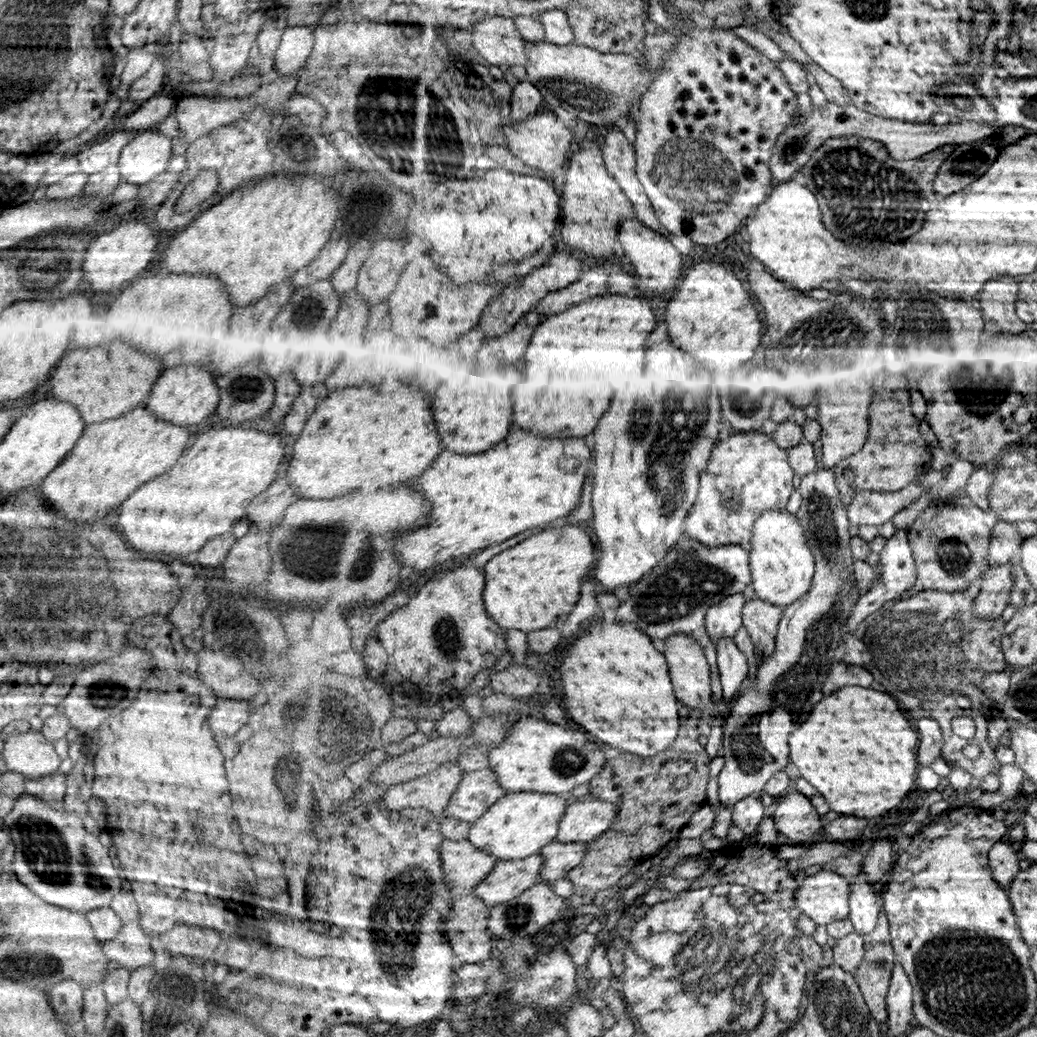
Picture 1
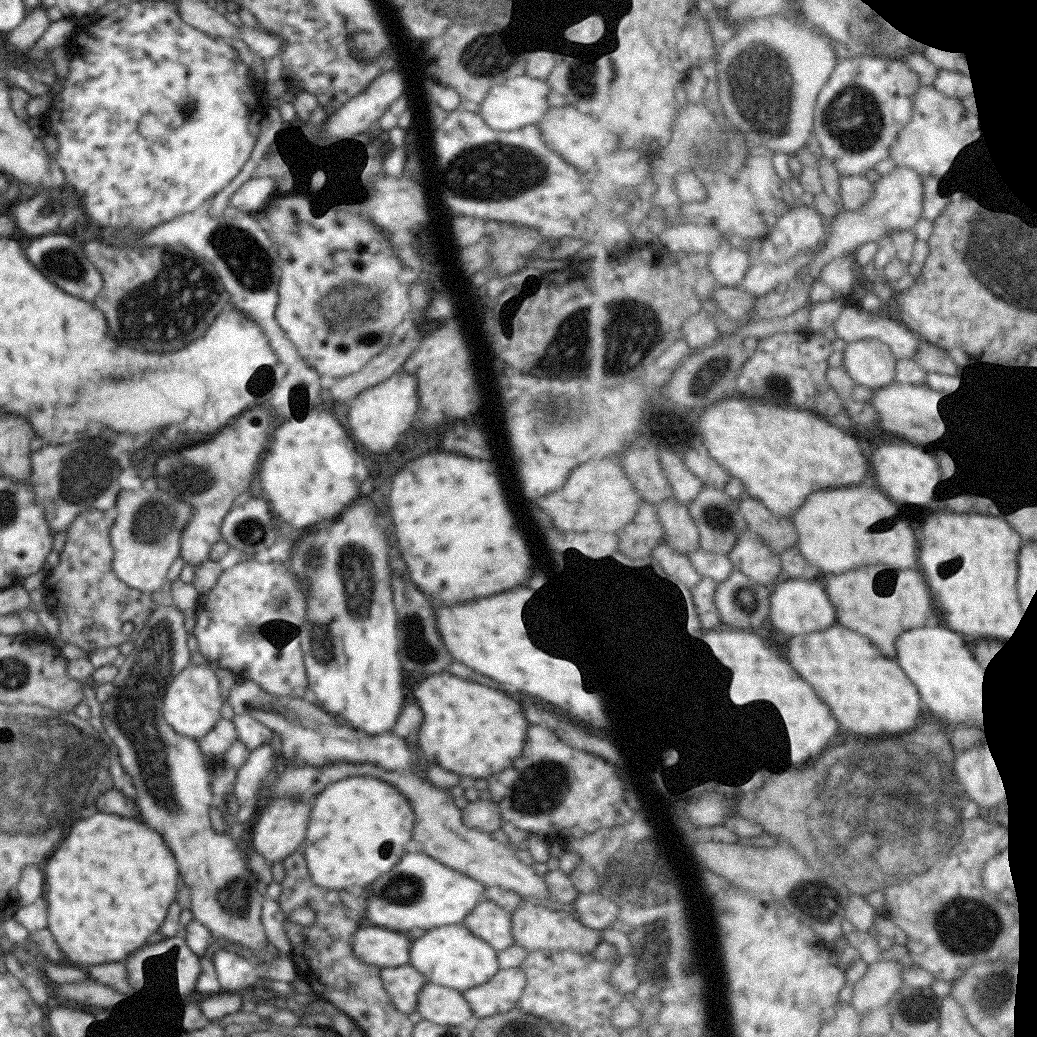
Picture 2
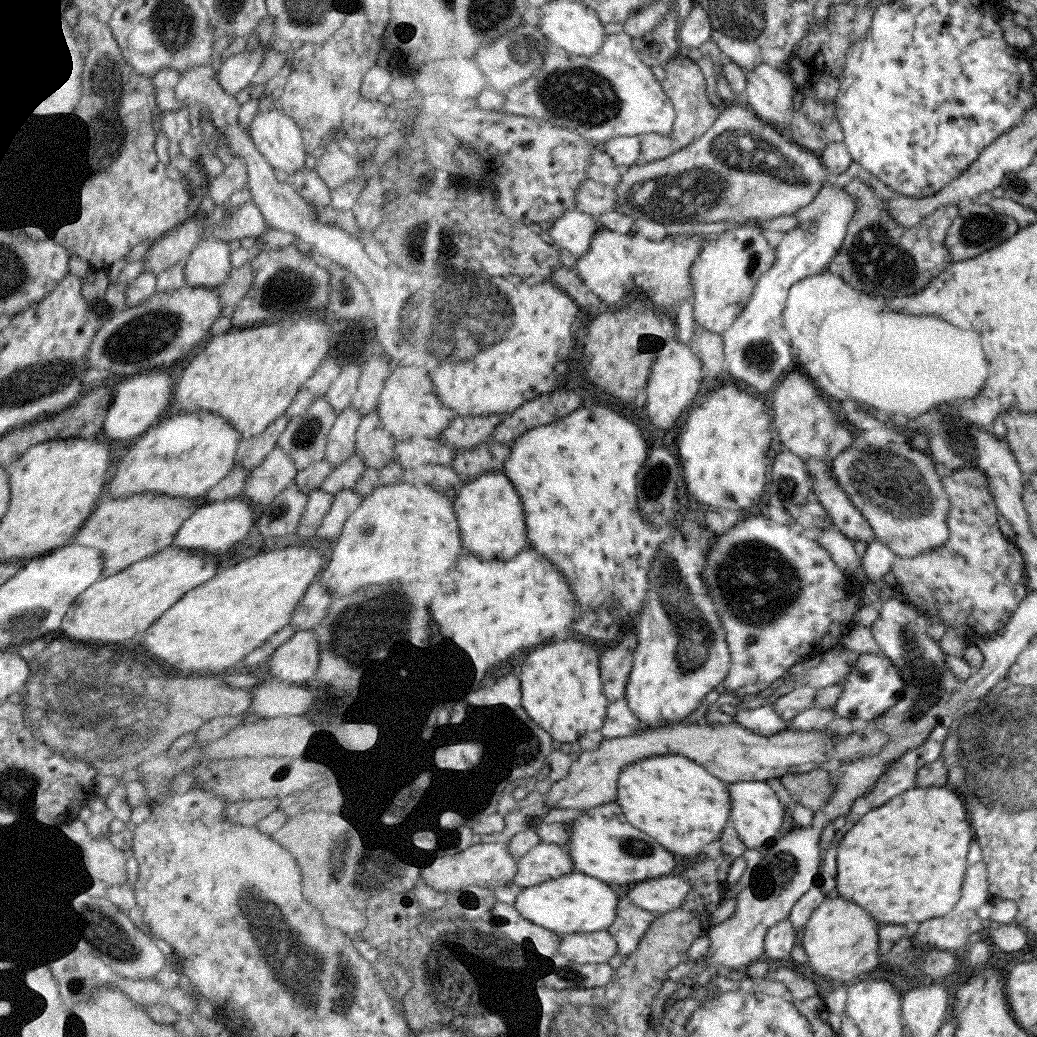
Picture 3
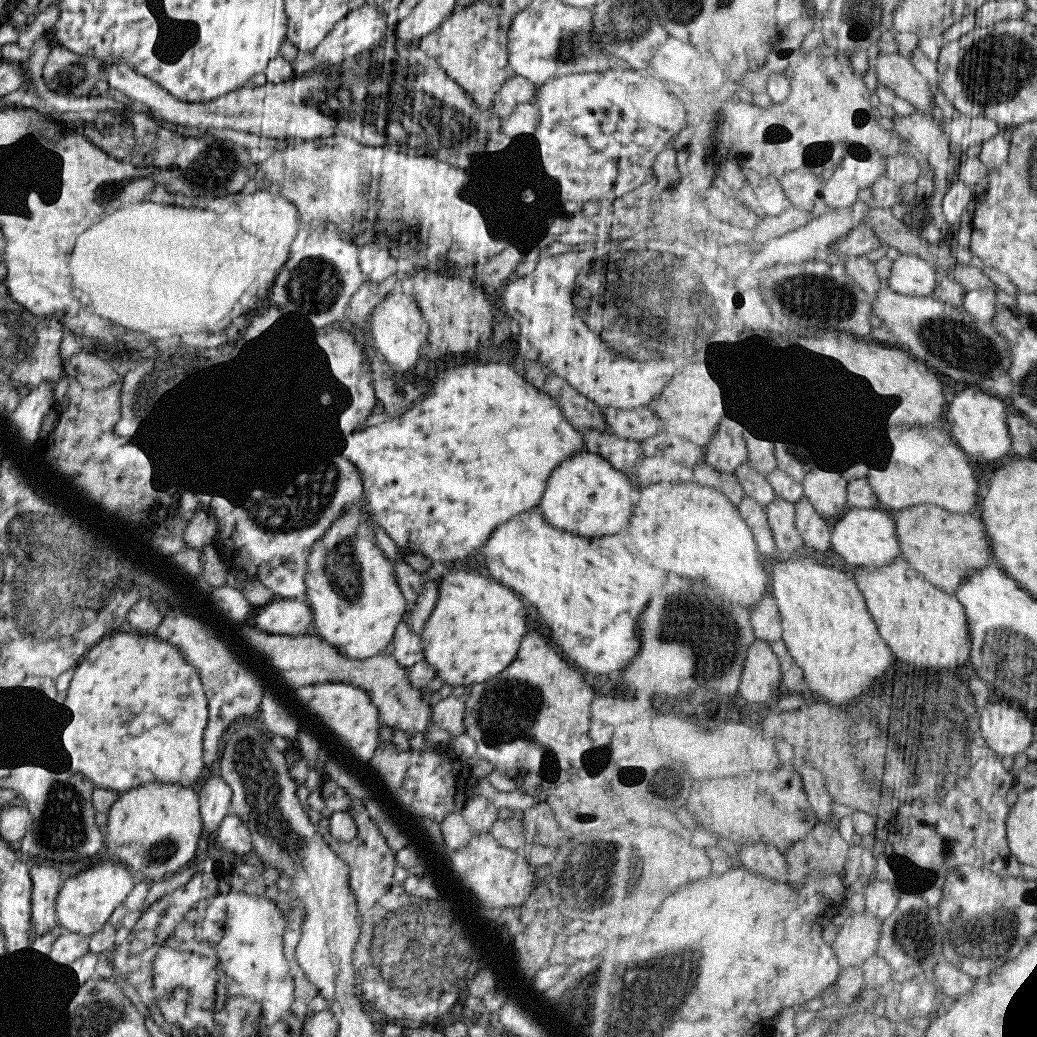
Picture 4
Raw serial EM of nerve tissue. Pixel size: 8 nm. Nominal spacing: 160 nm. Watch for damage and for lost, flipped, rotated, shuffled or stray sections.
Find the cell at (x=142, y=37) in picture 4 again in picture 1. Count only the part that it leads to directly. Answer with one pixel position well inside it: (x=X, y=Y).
(x=886, y=9)

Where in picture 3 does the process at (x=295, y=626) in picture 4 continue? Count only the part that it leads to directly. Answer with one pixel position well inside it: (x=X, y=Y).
(x=761, y=719)

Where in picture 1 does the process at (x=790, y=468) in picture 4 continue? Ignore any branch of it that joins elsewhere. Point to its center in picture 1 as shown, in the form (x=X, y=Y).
(x=304, y=319)

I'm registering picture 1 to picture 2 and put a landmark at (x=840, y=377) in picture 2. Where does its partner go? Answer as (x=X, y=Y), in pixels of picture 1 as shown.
(x=187, y=177)

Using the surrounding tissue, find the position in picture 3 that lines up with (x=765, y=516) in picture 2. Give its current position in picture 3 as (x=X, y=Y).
(x=275, y=421)

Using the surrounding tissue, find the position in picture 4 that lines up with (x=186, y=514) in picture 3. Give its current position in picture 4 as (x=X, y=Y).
(x=888, y=514)

